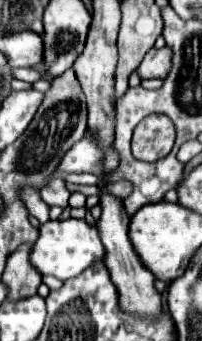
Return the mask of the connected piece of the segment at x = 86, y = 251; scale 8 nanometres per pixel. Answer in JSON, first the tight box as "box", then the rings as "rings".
{"box":[31,219,105,281],"rings":[[[59,219],[59,221],[47,221],[39,229],[39,239],[35,241],[35,247],[31,251],[31,263],[37,267],[41,275],[53,275],[61,281],[73,279],[81,275],[85,269],[89,269],[93,263],[105,259],[105,247],[99,239],[97,223],[87,223],[85,219]]]}

